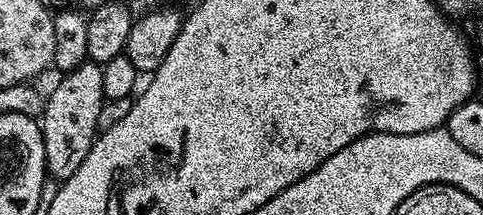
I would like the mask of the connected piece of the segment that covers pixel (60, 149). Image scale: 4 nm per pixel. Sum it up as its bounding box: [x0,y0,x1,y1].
[40,62,106,182]

